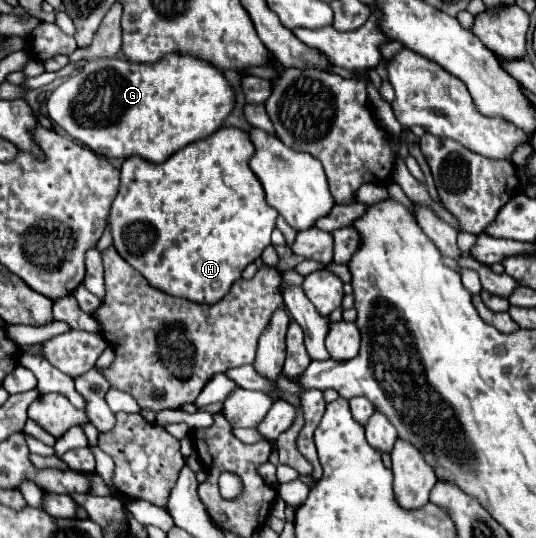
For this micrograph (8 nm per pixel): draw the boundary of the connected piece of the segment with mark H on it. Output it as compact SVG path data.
M219 128L211 136L197 140L163 164L129 156L121 166L119 194L111 204L109 222L117 252L137 270L147 282L171 296L187 298L199 304L215 304L237 282L247 264L255 262L271 244L277 210L267 206L259 178L249 168L255 148L247 132L239 128Z

